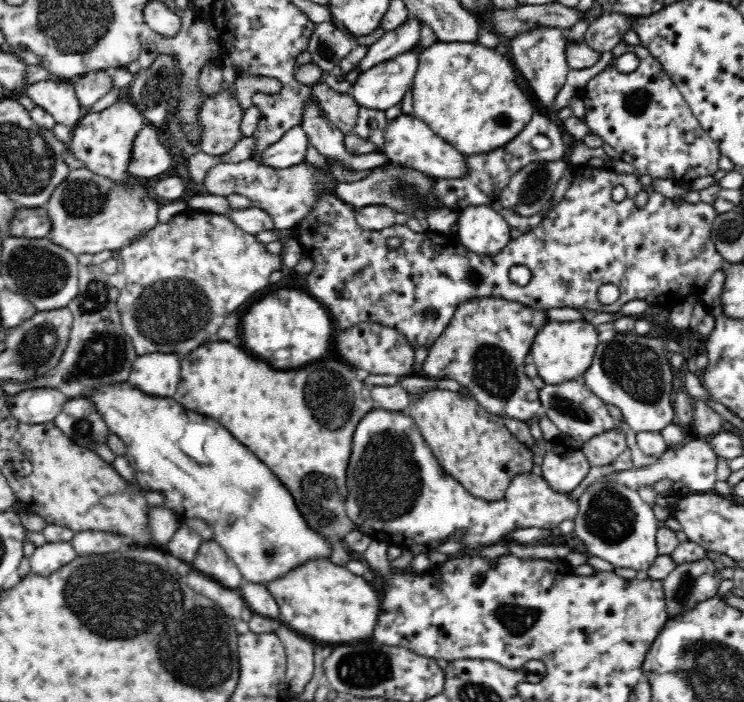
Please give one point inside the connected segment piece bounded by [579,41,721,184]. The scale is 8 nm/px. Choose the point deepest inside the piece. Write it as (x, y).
(643, 116)

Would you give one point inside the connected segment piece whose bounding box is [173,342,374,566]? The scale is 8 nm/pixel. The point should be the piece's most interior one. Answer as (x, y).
(305, 436)

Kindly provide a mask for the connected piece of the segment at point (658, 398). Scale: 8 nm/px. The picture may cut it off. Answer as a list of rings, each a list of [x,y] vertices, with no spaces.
[[[632,332],[616,334],[598,343],[592,364],[583,372],[585,385],[606,404],[620,408],[628,426],[636,432],[660,431],[674,424],[672,374],[666,348],[658,338]]]

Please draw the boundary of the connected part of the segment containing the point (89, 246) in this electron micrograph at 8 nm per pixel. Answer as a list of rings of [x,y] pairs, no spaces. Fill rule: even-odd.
[[[84,167],[72,169],[45,205],[52,220],[52,228],[46,237],[76,256],[94,255],[102,250],[117,252],[128,246],[130,240],[140,234],[140,230],[154,228],[158,224],[158,210],[162,205],[150,198],[141,182],[134,181],[129,186],[128,183],[112,181]]]

